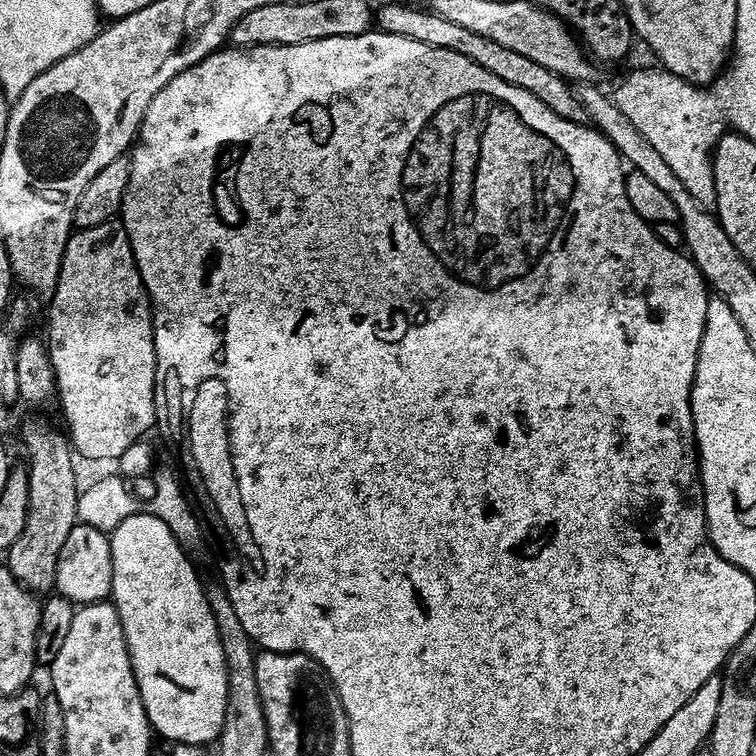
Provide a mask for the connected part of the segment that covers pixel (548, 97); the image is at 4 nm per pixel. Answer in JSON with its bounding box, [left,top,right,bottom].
[375,4,586,125]

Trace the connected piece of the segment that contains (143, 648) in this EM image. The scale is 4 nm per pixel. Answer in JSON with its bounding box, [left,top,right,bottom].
[110,510,228,744]

